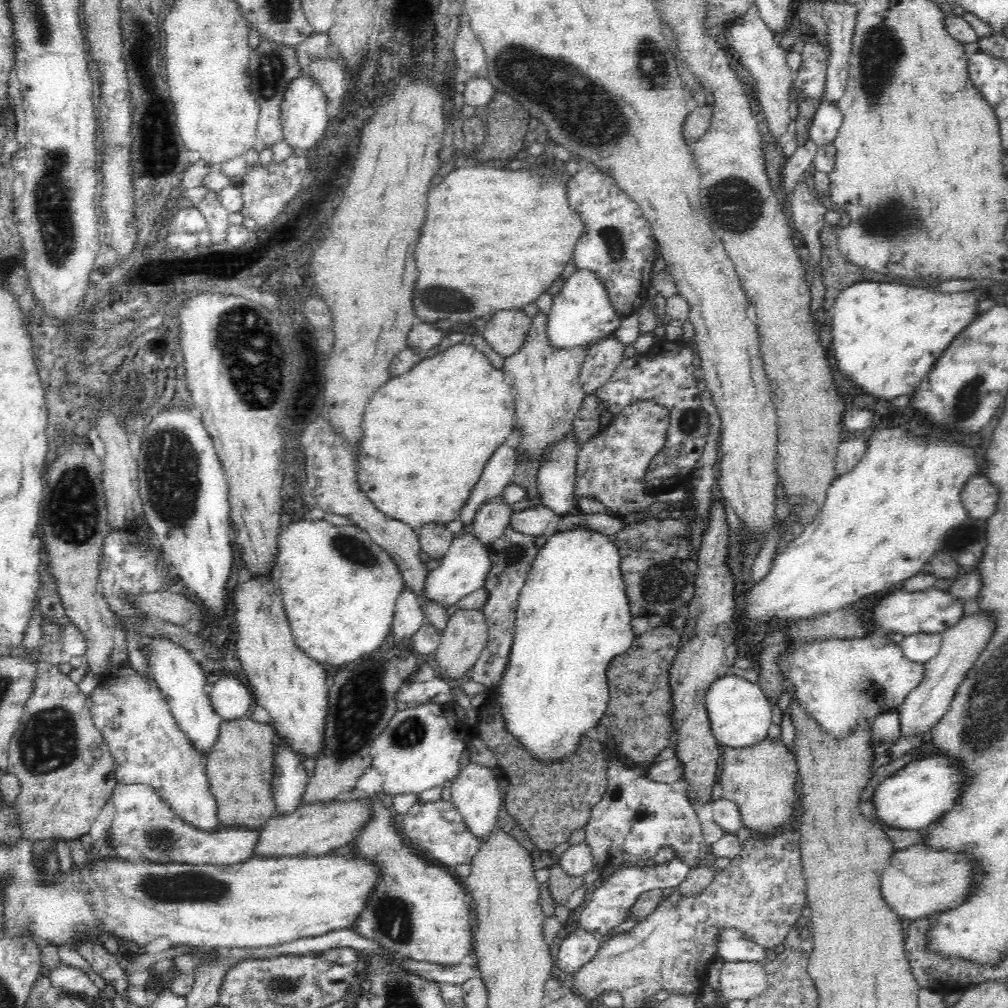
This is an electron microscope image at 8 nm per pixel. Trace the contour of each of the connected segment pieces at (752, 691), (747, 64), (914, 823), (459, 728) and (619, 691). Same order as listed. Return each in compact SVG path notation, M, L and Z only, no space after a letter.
M724 675L714 681L705 696L706 712L710 719L712 734L720 745L745 749L768 737L772 724L771 705L757 683L734 675Z
M754 3L750 9L729 25L730 46L732 56L740 65L749 70L751 82L756 83L755 92L752 92L758 113L764 124L767 136L778 143L781 136L788 130L790 124L791 82L793 72L787 61L787 50L779 44L778 37L766 21L762 19L759 7Z
M940 753L922 757L903 766L876 788L872 796L873 814L885 826L898 826L901 830L930 829L958 806L966 784L968 769L962 765L962 759Z
M428 702L415 708L398 710L388 726L370 747L371 766L384 777L384 794L420 794L429 788L444 785L460 770L460 758L469 748L472 729L459 720L449 704Z
M650 627L640 637L635 637L631 647L610 660L606 676L609 688L609 701L604 713L606 727L610 730L611 744L619 756L627 761L652 762L666 746L670 746L670 738L674 736L674 705L672 705L672 692L670 692L670 666L682 640L681 631L674 628Z

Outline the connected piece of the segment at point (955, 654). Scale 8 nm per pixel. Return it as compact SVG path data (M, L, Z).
M978 609L978 612L966 614L957 626L941 633L941 647L938 654L923 664L925 674L921 684L910 691L898 706L902 736L923 735L940 722L948 712L958 686L968 676L968 672L976 664L978 656L986 650L990 638L998 630L998 626L999 618L994 609Z

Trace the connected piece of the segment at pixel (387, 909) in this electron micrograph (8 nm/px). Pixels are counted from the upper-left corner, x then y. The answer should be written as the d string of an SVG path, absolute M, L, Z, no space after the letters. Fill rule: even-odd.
M354 788L344 797L368 797L374 801L374 820L353 843L356 856L369 858L371 862L375 860L385 870L385 878L378 884L377 891L369 901L366 911L358 918L354 930L400 957L411 958L415 962L428 962L438 967L459 966L472 952L473 945L473 913L470 911L469 899L461 882L457 882L444 868L429 866L422 858L412 854L412 849L405 846L401 834L397 831L396 817L392 817L390 811L381 806L374 796L367 796Z

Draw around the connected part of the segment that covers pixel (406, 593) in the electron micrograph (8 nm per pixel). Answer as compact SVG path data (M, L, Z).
M406 586L396 597L392 636L396 640L409 639L424 622L419 598Z

